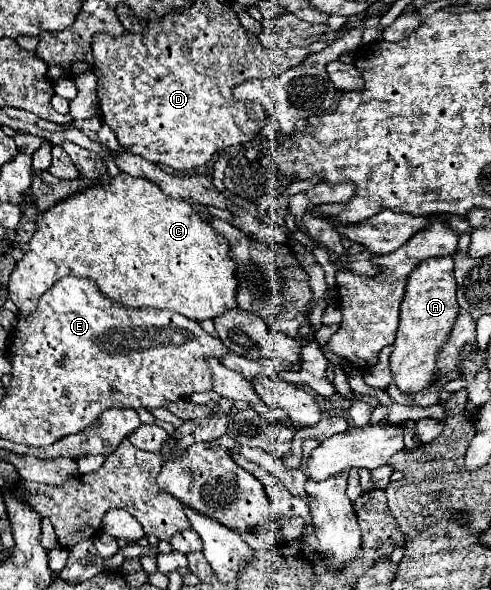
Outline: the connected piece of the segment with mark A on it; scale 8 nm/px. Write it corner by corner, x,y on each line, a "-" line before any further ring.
450,256
428,258
414,268
408,276
406,294
400,306
400,326
390,354
390,370
394,374
394,384
402,392
420,392
434,384
438,368
438,352
448,340
448,332
458,316
456,302
456,280
454,280
454,260

